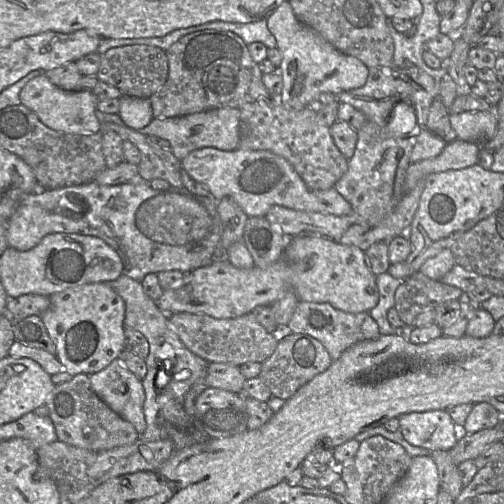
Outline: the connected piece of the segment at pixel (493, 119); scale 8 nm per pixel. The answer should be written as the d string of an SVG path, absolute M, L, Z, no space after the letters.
M497 105L486 111L450 114L449 120L458 139L482 143L491 139L497 130Z

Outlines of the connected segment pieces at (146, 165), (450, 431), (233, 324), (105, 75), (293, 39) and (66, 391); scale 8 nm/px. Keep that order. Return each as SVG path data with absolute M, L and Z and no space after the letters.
M102 123L101 132L113 131L123 140L132 142L141 153L138 165L139 177L145 182L153 179L166 180L174 190L184 190L181 179L182 163L172 151L164 151L152 146L147 140L147 135L125 125Z
M446 410L411 412L401 415L398 421L405 440L429 451L450 451L462 432Z
M178 312L167 314L169 323L177 333L184 345L197 356L205 359L209 363L230 363L240 366L247 362L262 363L268 359L275 351L278 343L279 333L270 333L261 326L252 313L237 318L214 318L200 313Z
M143 44L110 48L102 54L96 77L98 80L120 90L122 96L148 99L158 92L167 80L167 55L159 47Z
M289 1L282 2L266 19L268 30L274 36L282 54L277 69L283 81L279 101L287 108L301 110L320 93L334 95L365 85L369 68L354 56L344 54L327 42L295 16Z
M88 374L74 375L70 381L54 386L44 404L49 410L59 441L92 451L109 450L123 445L133 444L140 439L134 426L114 412L93 390Z

